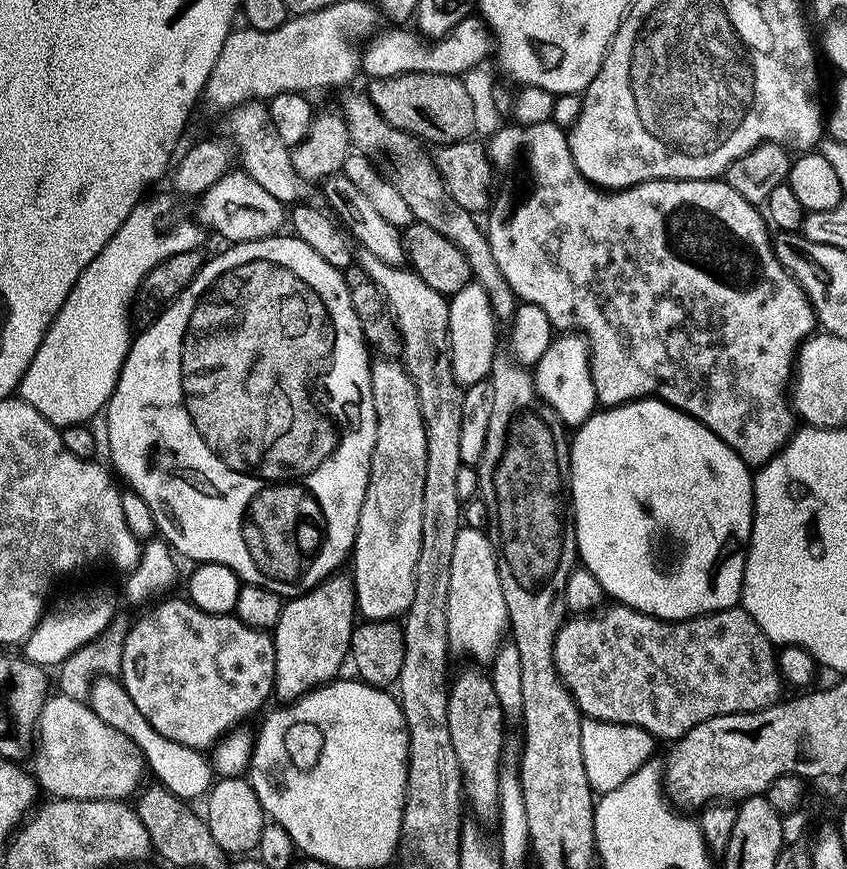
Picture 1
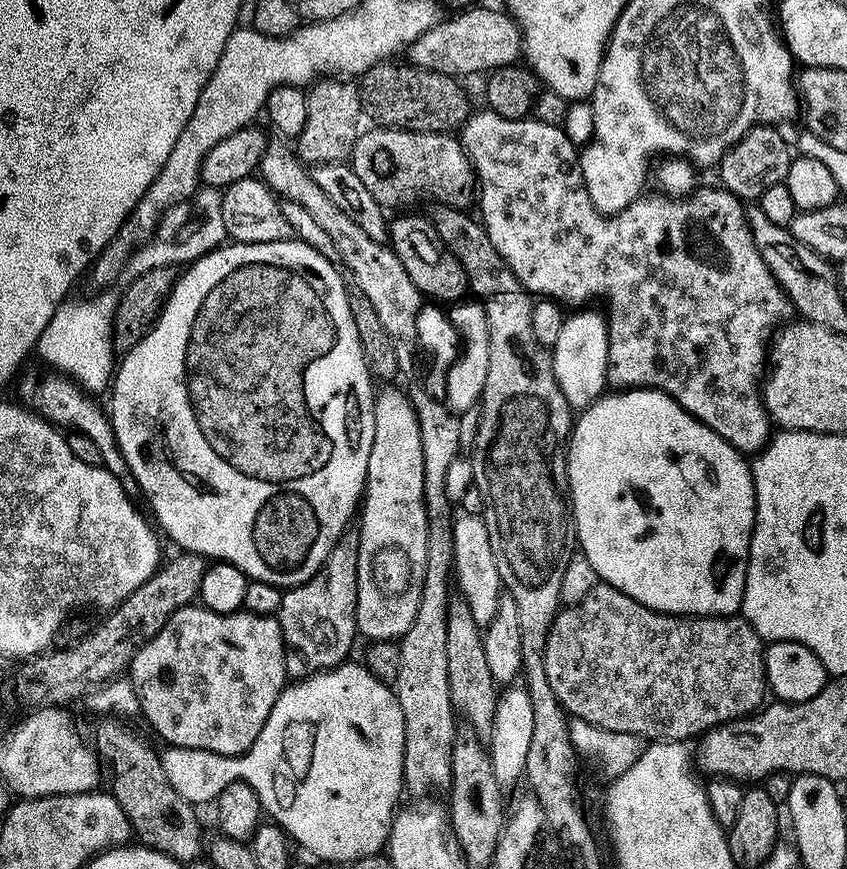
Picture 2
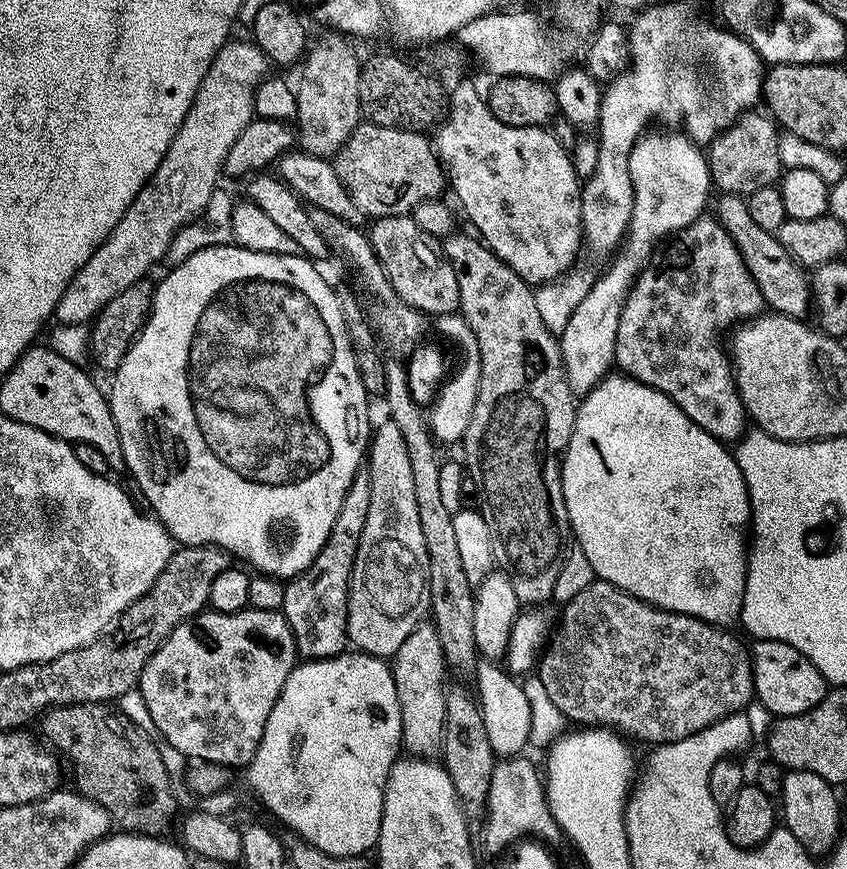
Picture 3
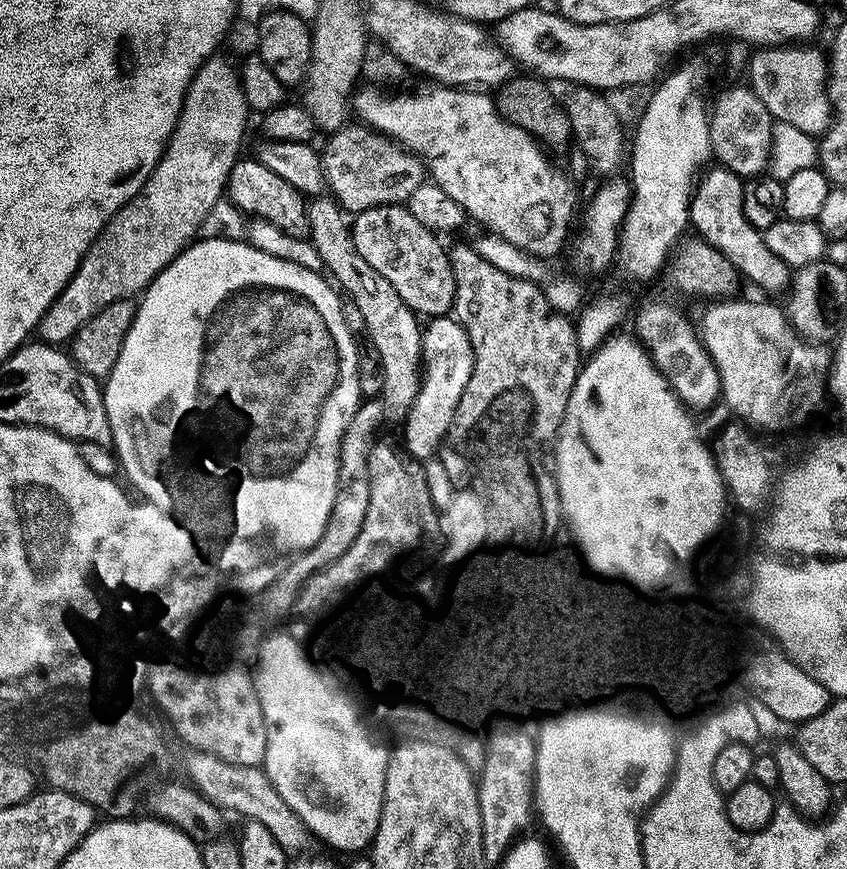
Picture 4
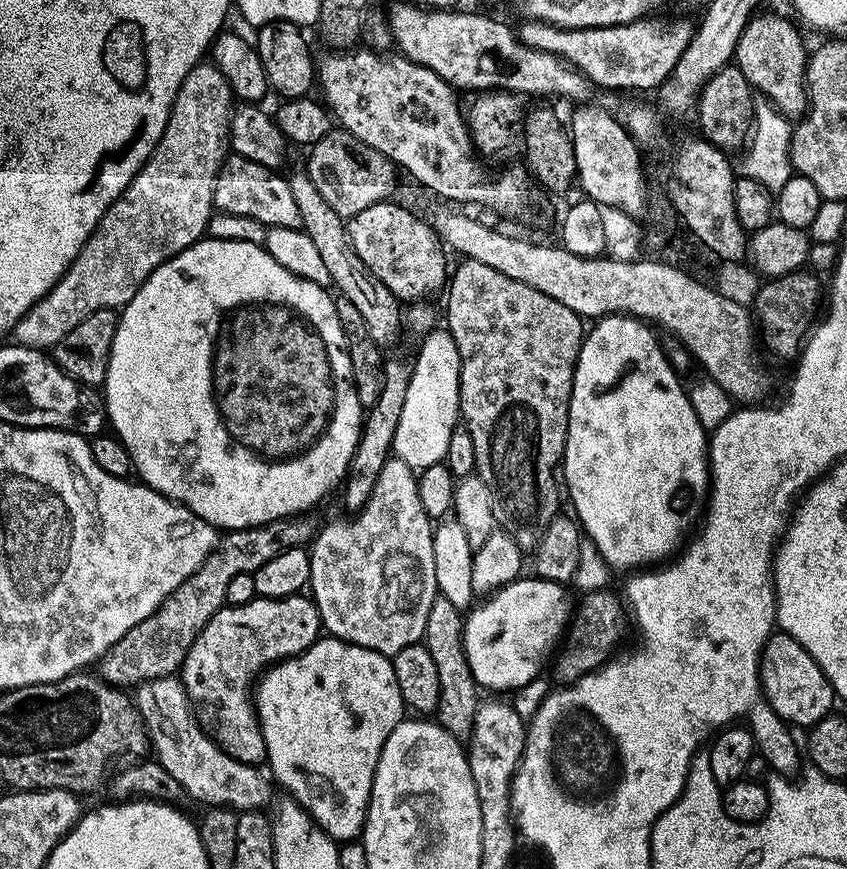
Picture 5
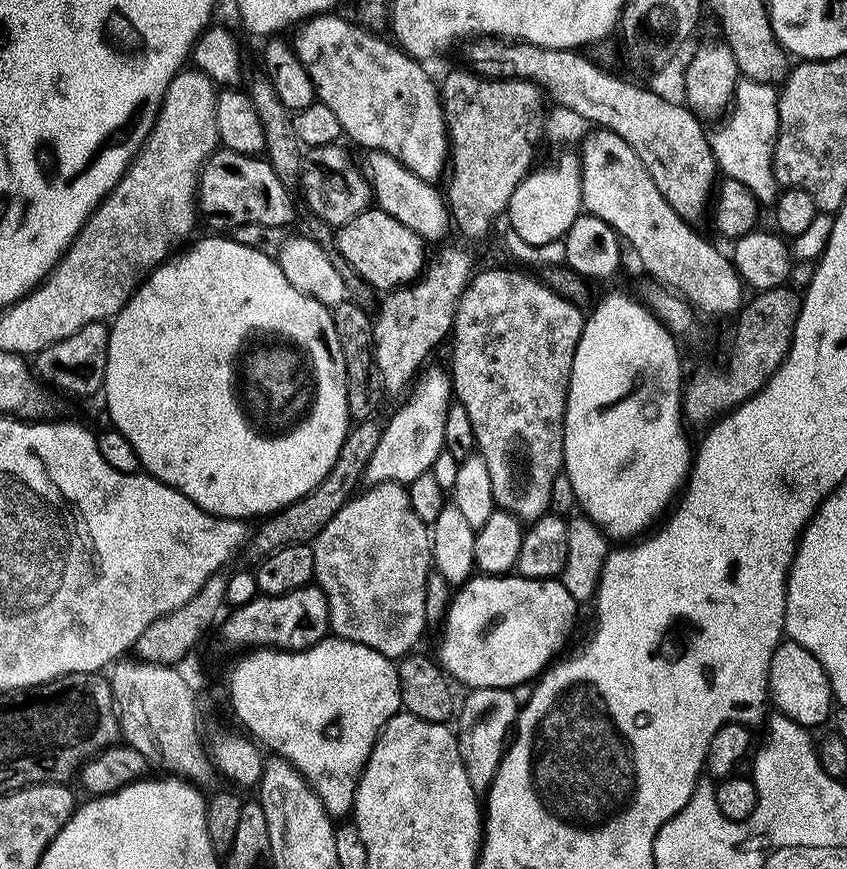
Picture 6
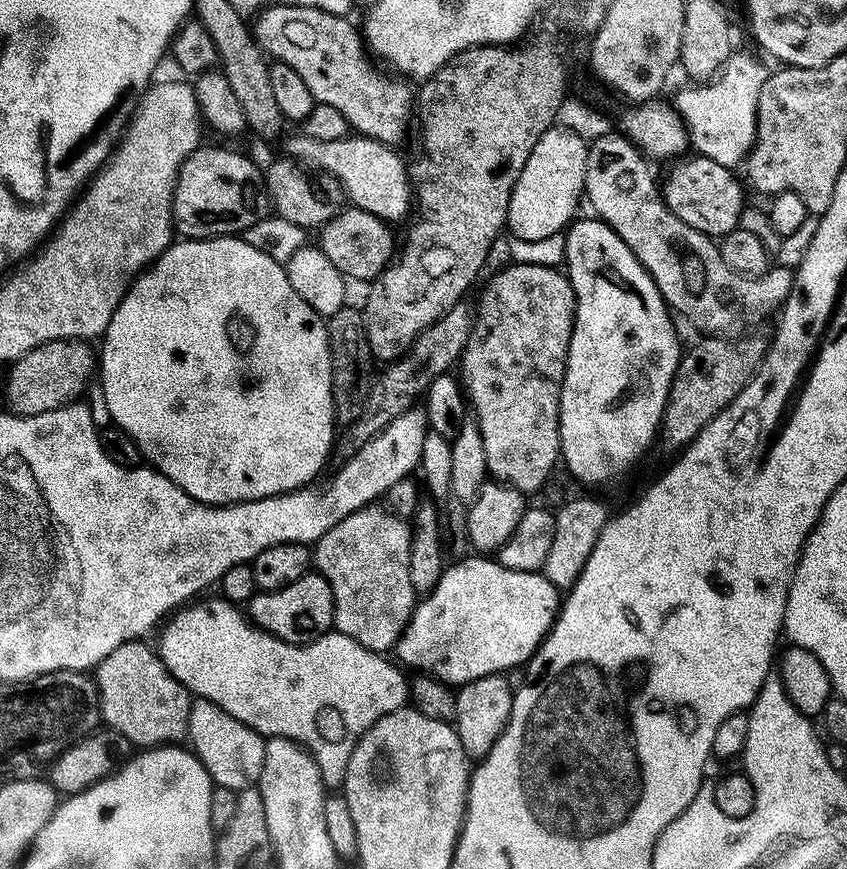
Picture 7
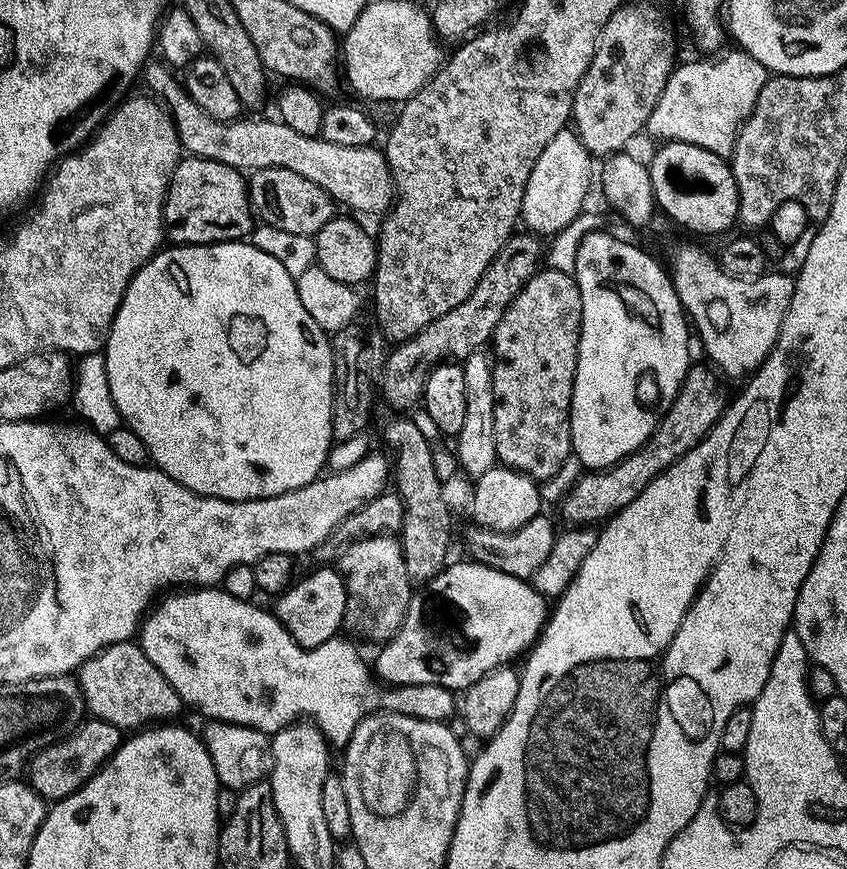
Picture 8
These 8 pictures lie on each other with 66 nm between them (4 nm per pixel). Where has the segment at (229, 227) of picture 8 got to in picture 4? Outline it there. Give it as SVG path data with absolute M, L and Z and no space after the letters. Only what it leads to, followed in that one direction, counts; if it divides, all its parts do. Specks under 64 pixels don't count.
M241 158L236 161L236 165L230 170L228 175L228 186L226 189L227 199L232 201L234 206L238 206L241 212L257 220L265 220L278 230L286 230L292 238L311 237L310 222L308 221L308 206L304 193L294 190L290 182L285 182L274 174L274 170L266 170L262 162L255 158Z

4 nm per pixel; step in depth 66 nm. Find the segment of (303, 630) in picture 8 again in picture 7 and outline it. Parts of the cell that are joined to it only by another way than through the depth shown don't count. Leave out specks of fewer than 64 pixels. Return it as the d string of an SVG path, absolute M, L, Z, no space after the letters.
M315 570L276 592L257 591L256 595L247 601L246 615L256 627L277 636L287 644L312 644L333 631L336 623L330 582L326 582L326 578Z

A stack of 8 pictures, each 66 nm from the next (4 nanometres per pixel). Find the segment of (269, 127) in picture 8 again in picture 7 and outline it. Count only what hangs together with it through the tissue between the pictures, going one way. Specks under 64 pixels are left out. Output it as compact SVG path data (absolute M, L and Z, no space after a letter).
M303 134L290 136L287 137L287 155L309 169L334 177L344 189L345 197L355 207L366 210L385 222L409 219L408 211L411 208L413 211L414 208L414 184L410 179L409 165L406 160L404 164L393 145L359 134L350 134L338 142L318 142Z

